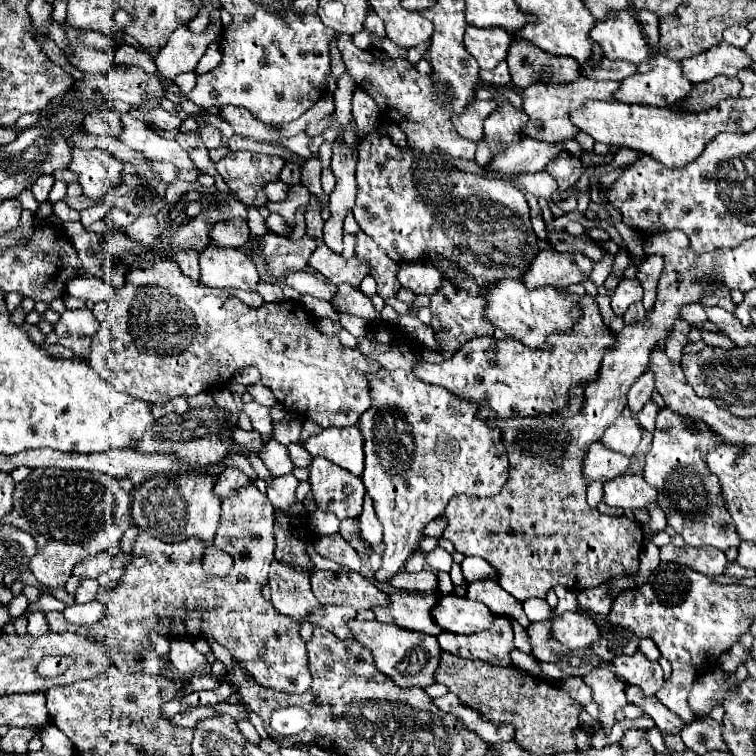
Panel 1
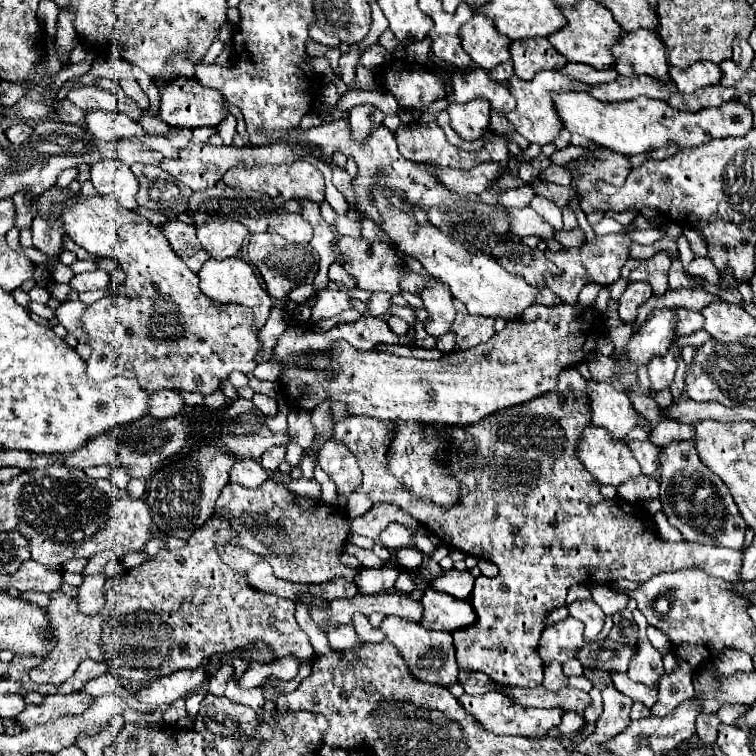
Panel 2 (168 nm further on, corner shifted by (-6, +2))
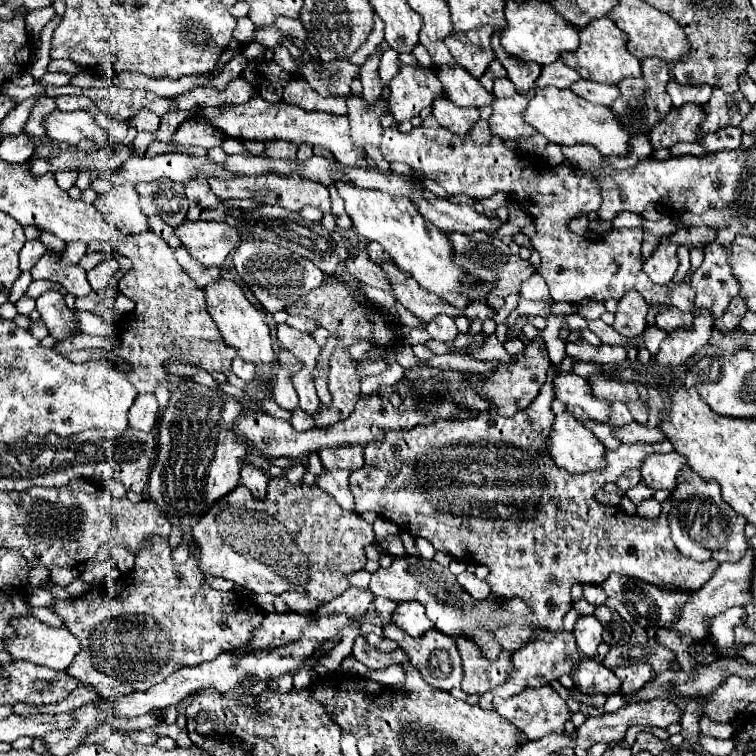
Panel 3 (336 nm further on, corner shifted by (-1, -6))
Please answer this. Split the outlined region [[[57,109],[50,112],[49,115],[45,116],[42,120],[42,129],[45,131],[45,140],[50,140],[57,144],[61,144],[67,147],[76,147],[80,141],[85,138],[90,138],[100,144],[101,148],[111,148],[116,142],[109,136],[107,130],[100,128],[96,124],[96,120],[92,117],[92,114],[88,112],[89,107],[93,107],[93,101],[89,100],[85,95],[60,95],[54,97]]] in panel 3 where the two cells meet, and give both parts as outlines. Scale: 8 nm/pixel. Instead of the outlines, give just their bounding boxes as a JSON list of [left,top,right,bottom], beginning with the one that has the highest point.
[[54,95,93,112],[42,110,116,148]]

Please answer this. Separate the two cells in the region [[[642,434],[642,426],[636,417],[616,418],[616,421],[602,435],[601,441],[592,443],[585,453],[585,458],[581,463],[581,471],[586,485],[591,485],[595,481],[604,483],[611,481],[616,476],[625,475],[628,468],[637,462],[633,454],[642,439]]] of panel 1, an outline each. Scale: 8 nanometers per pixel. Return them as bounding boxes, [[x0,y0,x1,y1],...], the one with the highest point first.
[[601,417,643,457],[581,441,635,485]]

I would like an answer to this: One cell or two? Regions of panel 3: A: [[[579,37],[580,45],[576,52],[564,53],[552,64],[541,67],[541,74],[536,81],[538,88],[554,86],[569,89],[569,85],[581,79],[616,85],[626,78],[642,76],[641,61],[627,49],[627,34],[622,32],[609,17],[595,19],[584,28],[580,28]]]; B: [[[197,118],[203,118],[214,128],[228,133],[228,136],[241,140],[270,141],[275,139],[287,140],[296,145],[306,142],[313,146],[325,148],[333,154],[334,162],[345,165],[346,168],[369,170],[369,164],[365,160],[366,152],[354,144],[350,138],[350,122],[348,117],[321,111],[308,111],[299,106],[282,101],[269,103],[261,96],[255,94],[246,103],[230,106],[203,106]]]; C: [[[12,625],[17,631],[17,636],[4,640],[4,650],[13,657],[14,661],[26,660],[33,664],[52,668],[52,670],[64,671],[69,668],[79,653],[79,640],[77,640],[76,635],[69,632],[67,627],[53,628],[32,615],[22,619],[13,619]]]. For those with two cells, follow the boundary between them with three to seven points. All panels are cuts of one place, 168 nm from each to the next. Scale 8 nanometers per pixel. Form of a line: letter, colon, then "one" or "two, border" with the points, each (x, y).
A: two, border (559, 59), (569, 65), (582, 78)
B: one
C: one

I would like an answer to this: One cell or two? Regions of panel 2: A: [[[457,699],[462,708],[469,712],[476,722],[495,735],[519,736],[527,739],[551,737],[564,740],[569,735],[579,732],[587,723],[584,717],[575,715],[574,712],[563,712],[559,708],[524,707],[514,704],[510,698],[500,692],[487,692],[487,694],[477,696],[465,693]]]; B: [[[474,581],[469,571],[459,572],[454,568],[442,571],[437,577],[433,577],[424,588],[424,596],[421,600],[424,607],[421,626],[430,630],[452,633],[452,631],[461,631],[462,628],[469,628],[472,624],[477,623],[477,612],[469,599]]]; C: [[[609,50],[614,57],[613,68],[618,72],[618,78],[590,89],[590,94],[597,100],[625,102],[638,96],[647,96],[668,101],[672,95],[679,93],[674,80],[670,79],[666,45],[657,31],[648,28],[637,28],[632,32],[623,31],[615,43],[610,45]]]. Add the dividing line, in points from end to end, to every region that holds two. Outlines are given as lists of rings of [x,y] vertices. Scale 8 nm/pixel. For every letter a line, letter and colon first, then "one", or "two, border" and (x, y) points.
A: two, border (565, 712), (561, 716), (560, 722), (554, 725), (545, 736)
B: two, border (426, 587), (445, 591), (460, 599), (468, 599)
C: two, border (618, 75), (633, 76), (646, 74), (659, 79), (669, 79)

